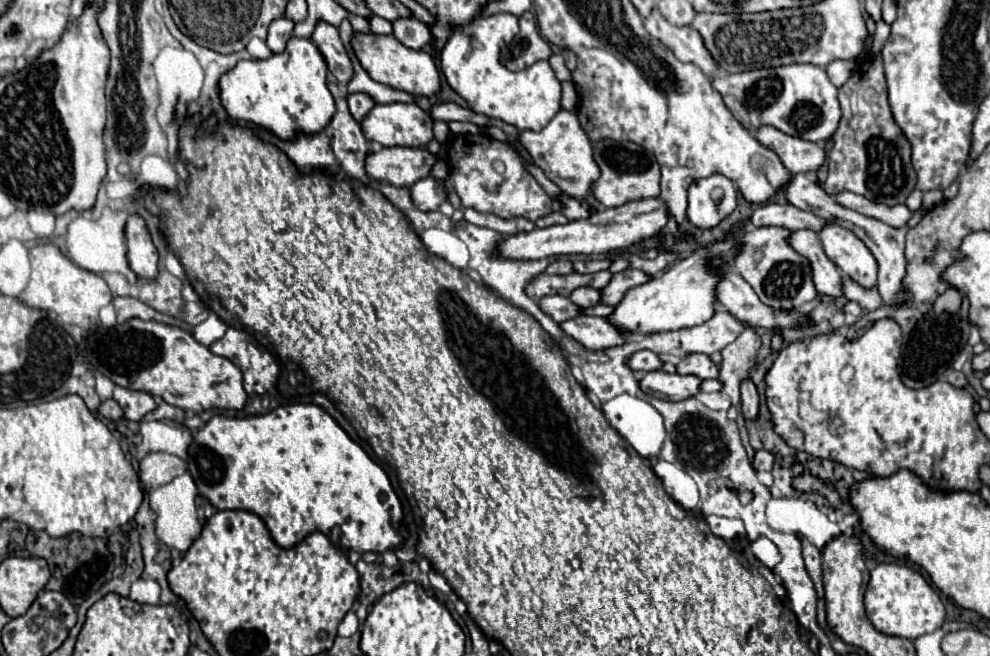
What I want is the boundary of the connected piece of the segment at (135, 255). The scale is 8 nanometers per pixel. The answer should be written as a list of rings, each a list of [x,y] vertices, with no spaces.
[[[129,214],[125,224],[127,260],[131,270],[141,278],[157,276],[157,248],[151,240],[149,228],[139,214]]]

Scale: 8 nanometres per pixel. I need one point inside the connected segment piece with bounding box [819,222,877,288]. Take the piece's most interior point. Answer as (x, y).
(848, 252)

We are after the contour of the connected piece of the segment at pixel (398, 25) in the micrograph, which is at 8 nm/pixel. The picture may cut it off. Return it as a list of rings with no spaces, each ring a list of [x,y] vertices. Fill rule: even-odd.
[[[397,18],[393,20],[393,36],[405,44],[407,48],[421,50],[425,44],[431,44],[431,32],[427,24],[415,20],[415,18]]]

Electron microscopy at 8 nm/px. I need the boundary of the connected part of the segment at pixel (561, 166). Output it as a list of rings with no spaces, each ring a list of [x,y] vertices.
[[[559,110],[543,130],[519,132],[519,142],[529,152],[531,160],[545,172],[545,176],[551,182],[555,182],[563,192],[571,194],[573,198],[583,198],[583,200],[589,198],[591,182],[595,182],[595,178],[599,176],[599,168],[595,166],[591,142],[583,132],[583,128],[579,126],[575,112]]]

